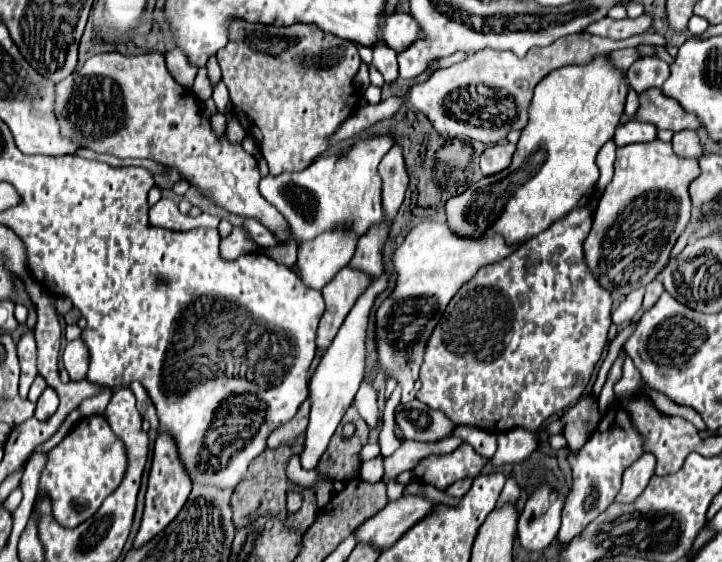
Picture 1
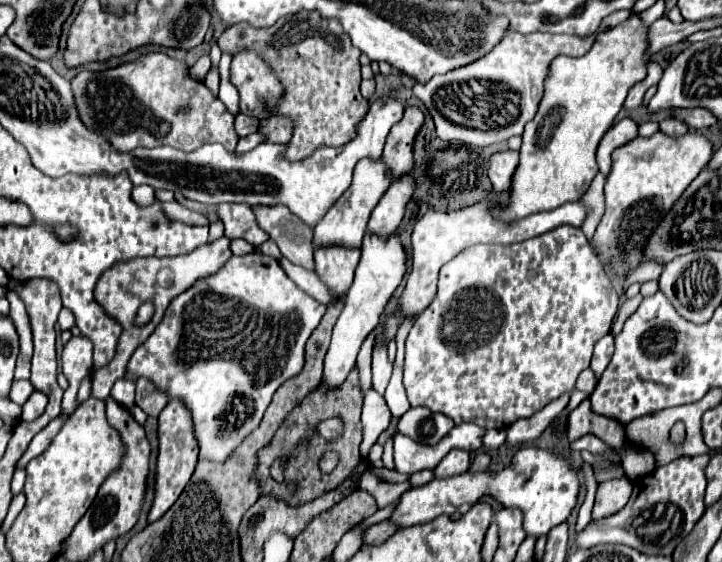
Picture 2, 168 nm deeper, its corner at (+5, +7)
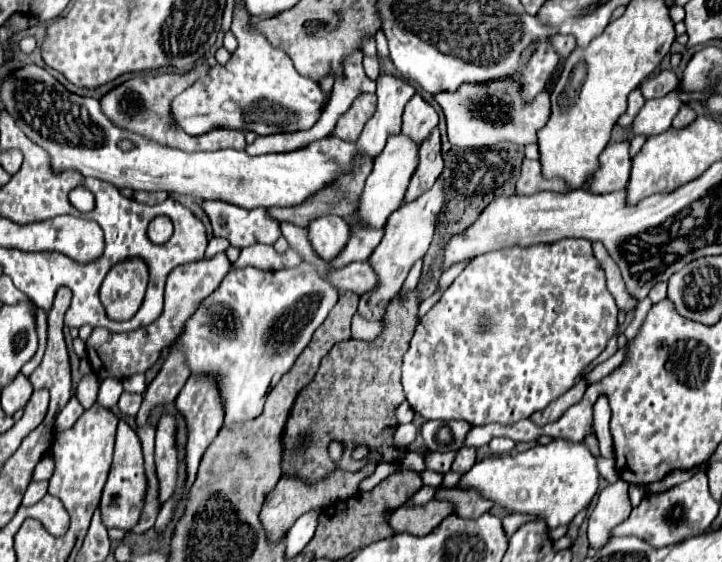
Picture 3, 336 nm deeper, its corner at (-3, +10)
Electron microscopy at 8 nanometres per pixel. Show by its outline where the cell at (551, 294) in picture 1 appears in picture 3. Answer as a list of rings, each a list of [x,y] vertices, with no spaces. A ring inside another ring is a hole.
[[[565,238],[553,244],[535,244],[529,248],[503,248],[489,254],[481,254],[471,260],[471,264],[455,278],[455,282],[445,290],[441,300],[419,320],[417,330],[411,338],[411,346],[403,356],[403,372],[401,372],[401,384],[405,392],[405,400],[411,404],[411,408],[421,414],[427,420],[447,418],[447,420],[465,420],[471,426],[483,426],[489,422],[501,422],[505,418],[505,424],[519,422],[523,418],[529,418],[533,412],[547,408],[553,400],[563,396],[585,372],[585,368],[605,350],[609,338],[613,336],[617,326],[617,306],[609,290],[605,288],[605,274],[595,262],[591,242],[583,238]]]

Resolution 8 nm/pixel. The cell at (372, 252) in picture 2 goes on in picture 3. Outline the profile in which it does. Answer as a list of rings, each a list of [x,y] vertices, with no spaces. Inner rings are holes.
[[[435,182],[431,190],[427,190],[419,198],[415,198],[413,202],[403,202],[399,206],[399,210],[395,210],[389,216],[389,220],[385,224],[385,236],[383,236],[381,244],[375,248],[375,252],[369,256],[369,262],[379,276],[379,286],[373,292],[361,296],[361,302],[359,302],[361,316],[365,316],[367,320],[375,320],[375,322],[379,322],[383,318],[383,312],[385,312],[389,300],[401,290],[413,262],[425,256],[425,252],[433,240],[435,226],[439,222],[439,214],[443,212],[443,206],[445,206],[445,190],[443,190],[441,182]]]

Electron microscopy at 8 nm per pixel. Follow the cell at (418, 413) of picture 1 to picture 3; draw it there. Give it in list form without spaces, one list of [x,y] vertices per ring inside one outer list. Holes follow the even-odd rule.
[[[429,420],[421,426],[421,436],[431,452],[457,452],[469,430],[471,424],[463,420]]]

